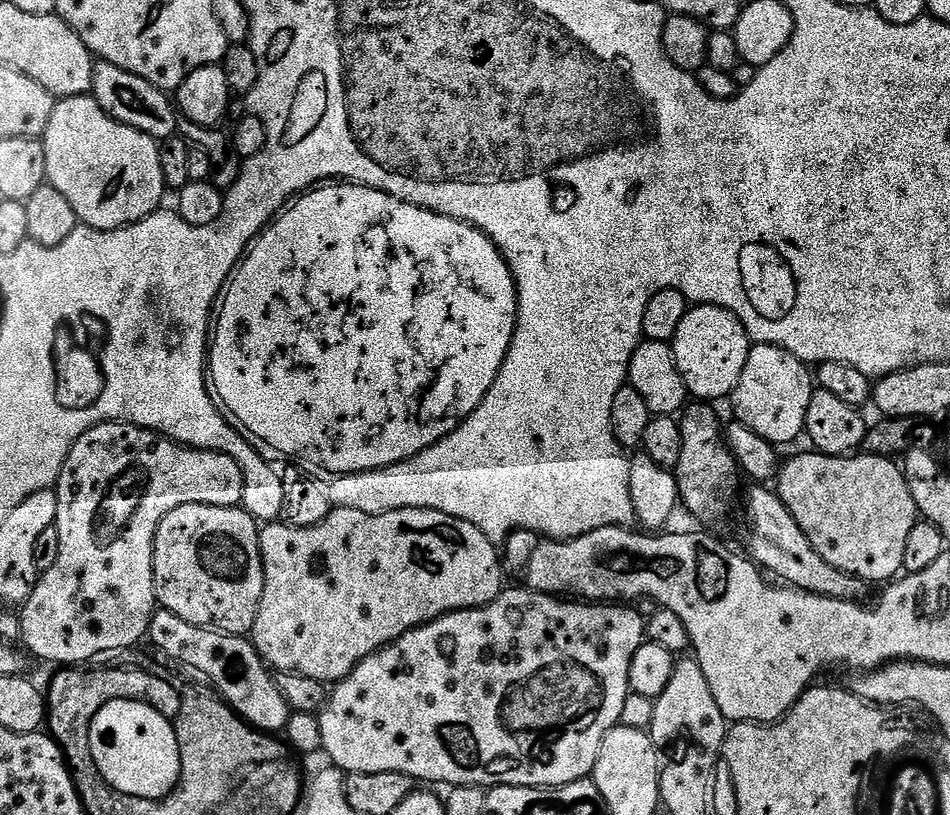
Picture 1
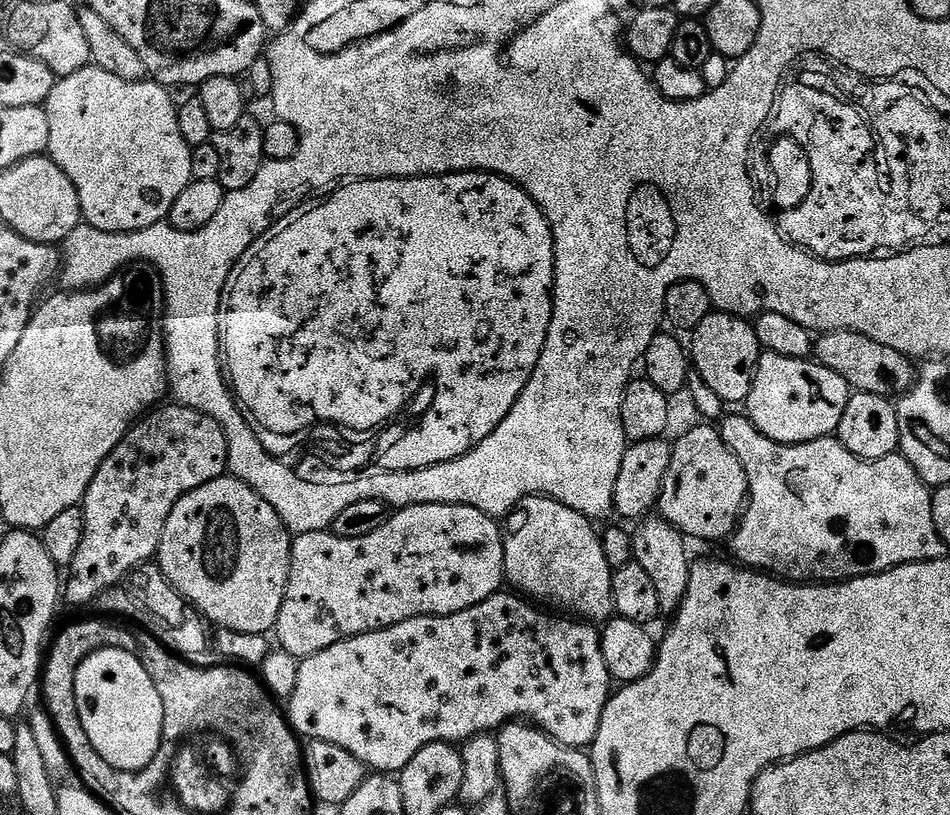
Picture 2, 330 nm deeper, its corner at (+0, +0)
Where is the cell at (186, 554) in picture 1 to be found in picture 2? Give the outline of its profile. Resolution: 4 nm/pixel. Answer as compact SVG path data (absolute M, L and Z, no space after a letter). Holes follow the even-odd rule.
M225 474L206 486L198 486L186 494L170 510L166 526L162 530L162 542L158 553L158 567L191 607L205 621L216 623L217 629L229 628L242 634L268 634L275 629L282 602L286 598L286 586L290 582L292 542L294 536L278 518L274 506L266 502L246 482Z

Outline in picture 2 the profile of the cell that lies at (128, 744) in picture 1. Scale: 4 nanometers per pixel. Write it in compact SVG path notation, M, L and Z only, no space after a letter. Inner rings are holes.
M103 648L82 666L74 678L74 698L78 702L78 718L86 738L110 766L128 772L140 772L152 764L152 759L164 741L164 711L162 698L146 674L139 656L121 648Z

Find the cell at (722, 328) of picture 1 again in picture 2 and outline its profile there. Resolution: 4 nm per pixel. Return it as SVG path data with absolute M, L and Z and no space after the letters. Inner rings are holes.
M713 311L712 315L707 316L697 326L695 332L691 333L690 340L692 340L692 344L690 343L690 360L694 365L695 375L700 376L702 382L706 382L706 386L710 386L710 390L714 390L714 394L718 394L718 398L724 400L725 405L743 405L754 386L756 367L760 365L762 355L755 327L747 319L732 316L729 312Z

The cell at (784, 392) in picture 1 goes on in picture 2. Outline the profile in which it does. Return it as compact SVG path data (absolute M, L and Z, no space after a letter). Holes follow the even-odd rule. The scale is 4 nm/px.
M764 352L746 401L746 415L763 436L774 442L809 444L836 433L852 393L846 378L834 374L834 370L815 359L782 358L773 352Z

